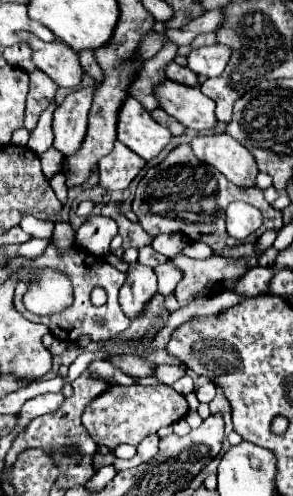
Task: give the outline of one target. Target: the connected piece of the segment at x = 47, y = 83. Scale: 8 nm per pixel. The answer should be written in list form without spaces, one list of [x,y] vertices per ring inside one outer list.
[[[35,69],[29,73],[31,77],[31,89],[29,89],[29,99],[27,99],[27,111],[25,111],[25,129],[33,131],[37,127],[41,111],[49,105],[53,99],[53,93],[57,91],[57,85],[49,75],[43,71]]]

